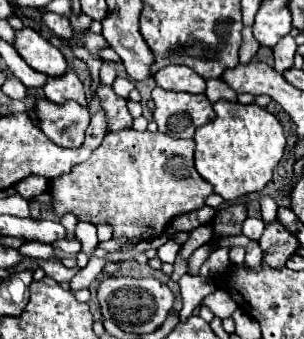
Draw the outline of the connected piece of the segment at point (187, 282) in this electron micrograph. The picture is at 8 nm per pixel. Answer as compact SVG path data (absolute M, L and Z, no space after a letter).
M184 274L178 280L178 284L180 284L182 300L184 300L184 308L180 310L180 322L186 322L192 316L192 310L202 302L202 298L212 294L216 290L216 286L210 278L190 276L190 274Z

